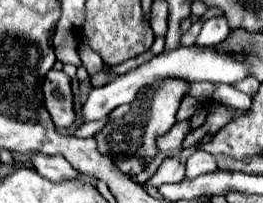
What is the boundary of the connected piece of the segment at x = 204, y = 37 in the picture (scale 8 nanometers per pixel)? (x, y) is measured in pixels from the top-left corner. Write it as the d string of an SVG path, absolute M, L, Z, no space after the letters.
M215 17L215 20L206 20L197 37L197 45L217 45L223 37L229 35L230 29L224 17Z

